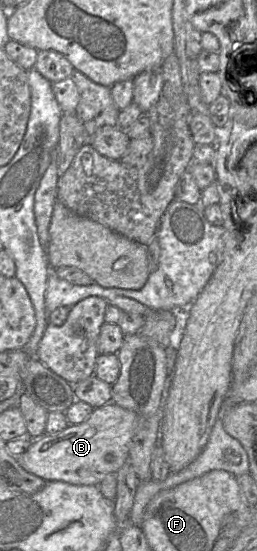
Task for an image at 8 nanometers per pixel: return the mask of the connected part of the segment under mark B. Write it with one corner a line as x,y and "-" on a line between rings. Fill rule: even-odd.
113,402
94,408
80,423
69,424
55,434
33,439
30,447
16,457
27,472
45,481
63,481
74,485
98,485
108,474
116,473
128,460
136,426
136,414

